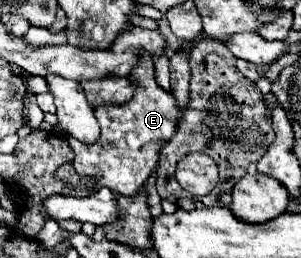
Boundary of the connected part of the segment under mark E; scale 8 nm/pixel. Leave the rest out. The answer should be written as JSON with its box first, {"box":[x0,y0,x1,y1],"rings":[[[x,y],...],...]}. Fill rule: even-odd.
{"box":[67,51,179,195],"rings":[[[141,51],[141,57],[135,65],[133,73],[127,77],[135,87],[133,97],[123,105],[97,105],[95,117],[101,125],[101,135],[95,143],[87,145],[77,141],[75,137],[67,137],[75,161],[73,167],[79,175],[91,175],[97,179],[99,187],[109,187],[119,195],[133,195],[141,185],[145,185],[147,177],[155,169],[159,161],[159,151],[163,149],[165,141],[175,133],[179,107],[173,95],[165,93],[155,81],[155,55]]]}

